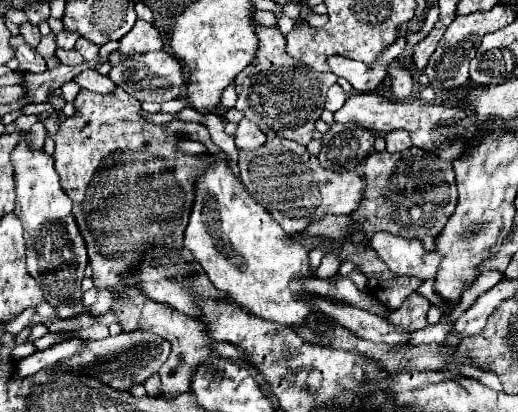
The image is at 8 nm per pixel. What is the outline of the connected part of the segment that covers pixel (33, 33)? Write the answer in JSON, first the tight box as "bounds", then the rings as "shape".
{"bounds":[19,22,41,48],"shape":[[[27,22],[27,24],[19,26],[19,30],[21,30],[21,36],[27,40],[27,44],[29,44],[29,46],[33,46],[33,48],[37,48],[37,44],[39,44],[39,40],[41,40],[39,28]]]}

